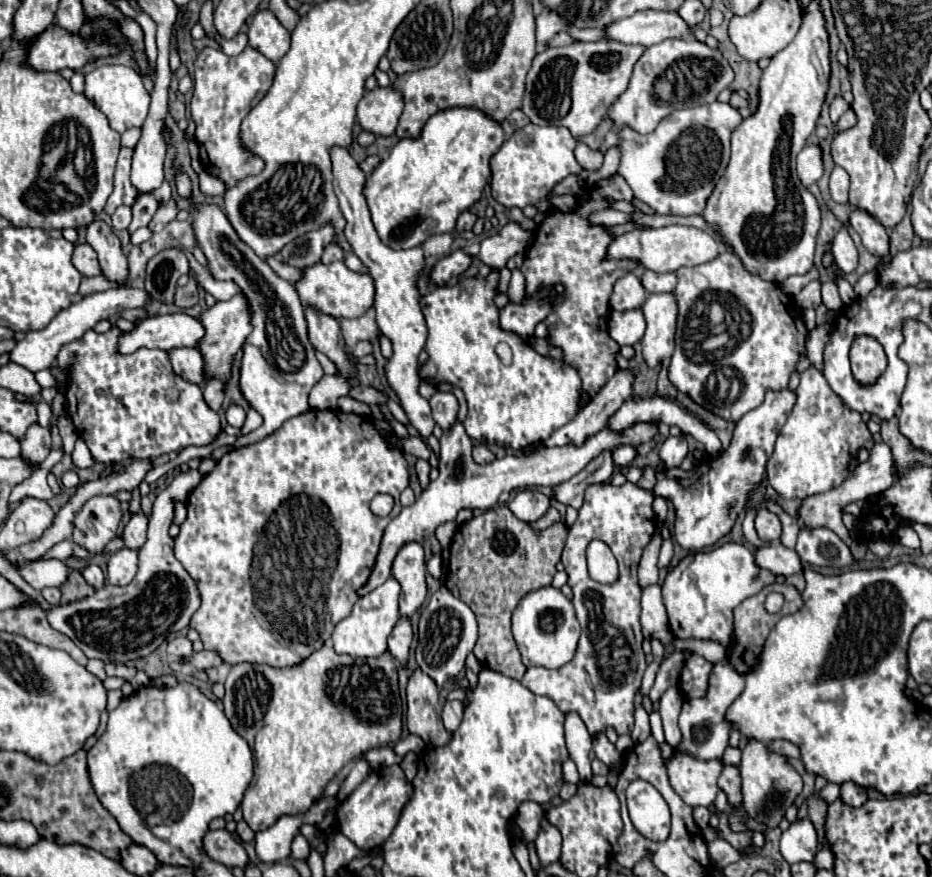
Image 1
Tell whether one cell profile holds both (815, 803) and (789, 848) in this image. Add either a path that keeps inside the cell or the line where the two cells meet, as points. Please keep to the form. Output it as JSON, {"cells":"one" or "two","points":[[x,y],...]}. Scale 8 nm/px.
{"cells":"two","points":[[798,819],[799,821],[810,821],[811,825],[814,825],[819,842]]}

